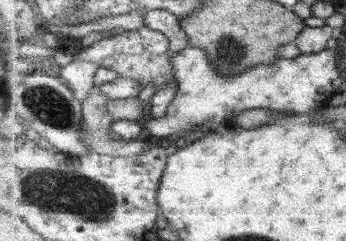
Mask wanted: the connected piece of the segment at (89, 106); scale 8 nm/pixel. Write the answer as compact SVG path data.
M97 86L92 87L83 103L82 141L92 152L116 157L132 157L147 152L152 140L143 138L137 141L122 142L111 134L111 123L115 120L108 111L110 101Z

